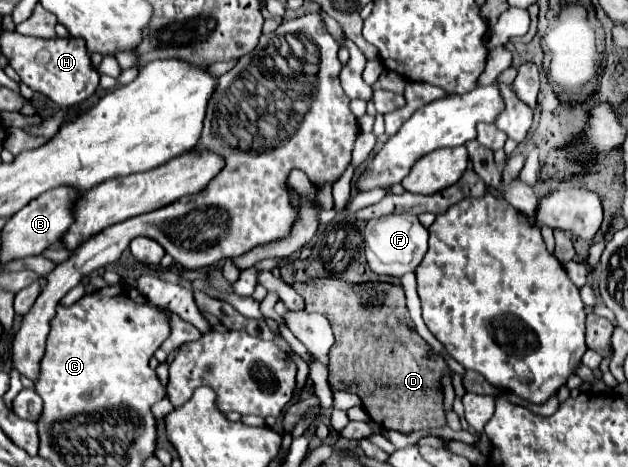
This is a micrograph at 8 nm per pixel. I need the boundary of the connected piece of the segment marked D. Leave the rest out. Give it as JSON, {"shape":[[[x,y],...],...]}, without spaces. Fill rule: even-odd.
{"shape":[[[314,279],[310,283],[296,283],[294,289],[304,297],[306,311],[324,315],[334,329],[336,343],[330,349],[330,377],[328,377],[332,389],[348,389],[352,393],[362,395],[362,407],[376,425],[384,425],[386,429],[394,429],[404,435],[446,425],[440,379],[444,373],[450,373],[450,369],[440,355],[428,353],[430,345],[418,333],[412,333],[408,329],[404,321],[406,297],[400,285],[390,283],[350,285],[338,279]]]}

